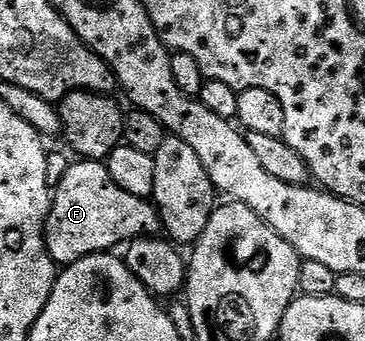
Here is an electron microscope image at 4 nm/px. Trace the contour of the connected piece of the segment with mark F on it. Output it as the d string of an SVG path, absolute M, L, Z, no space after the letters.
M75 160L53 187L51 211L43 224L43 243L56 264L70 264L90 254L114 251L114 246L122 247L132 238L154 235L160 226L152 203L117 188L102 161Z

